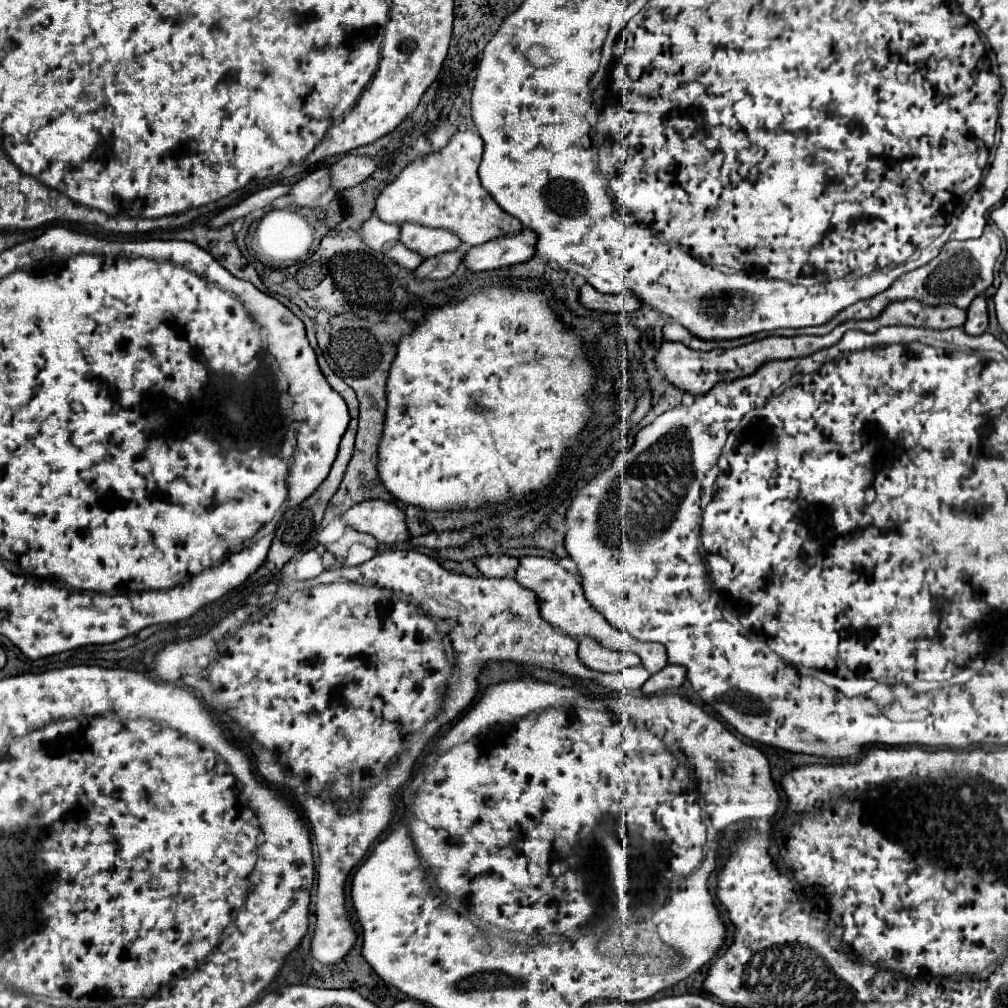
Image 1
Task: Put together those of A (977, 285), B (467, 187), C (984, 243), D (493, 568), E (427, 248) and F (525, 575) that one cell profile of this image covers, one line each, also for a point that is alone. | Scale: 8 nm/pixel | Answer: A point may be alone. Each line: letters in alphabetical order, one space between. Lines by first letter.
A C
B
D
E
F

